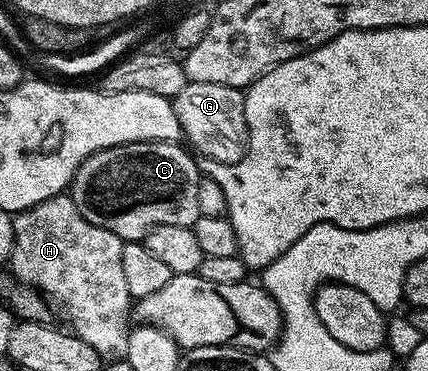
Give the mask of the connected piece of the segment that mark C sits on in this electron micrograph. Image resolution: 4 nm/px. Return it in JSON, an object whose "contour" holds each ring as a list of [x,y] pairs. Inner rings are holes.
{"contour":[[[127,142],[82,160],[70,187],[78,212],[90,224],[114,232],[124,243],[143,242],[154,227],[162,224],[192,227],[201,216],[198,184],[202,175],[197,159],[174,142]]]}

